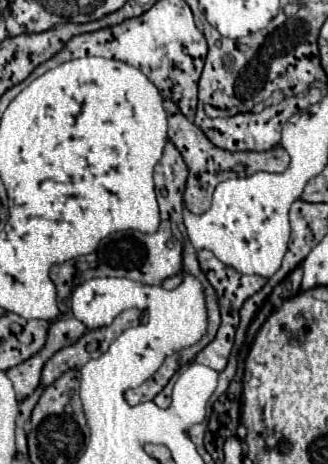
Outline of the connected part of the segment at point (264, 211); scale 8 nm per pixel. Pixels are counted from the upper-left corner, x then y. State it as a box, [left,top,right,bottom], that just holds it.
[185,171,301,277]

